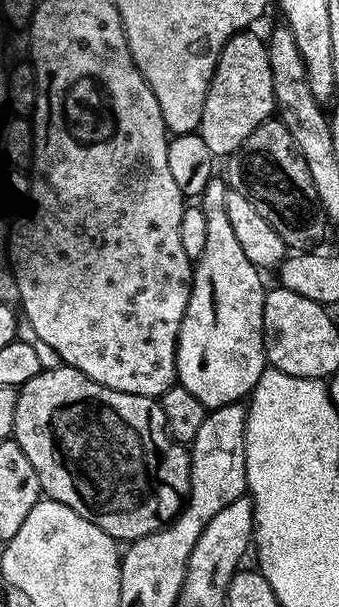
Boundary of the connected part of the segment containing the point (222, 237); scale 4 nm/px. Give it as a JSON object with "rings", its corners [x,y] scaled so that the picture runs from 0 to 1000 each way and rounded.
{"rings":[[[628,295],[584,326],[596,354],[608,354],[608,409],[572,432],[560,499],[549,499],[519,560],[519,626],[614,677],[717,662],[785,605],[785,468],[767,458],[770,445],[726,427],[690,389],[690,372],[667,354],[673,315],[676,306],[658,297]]]}

